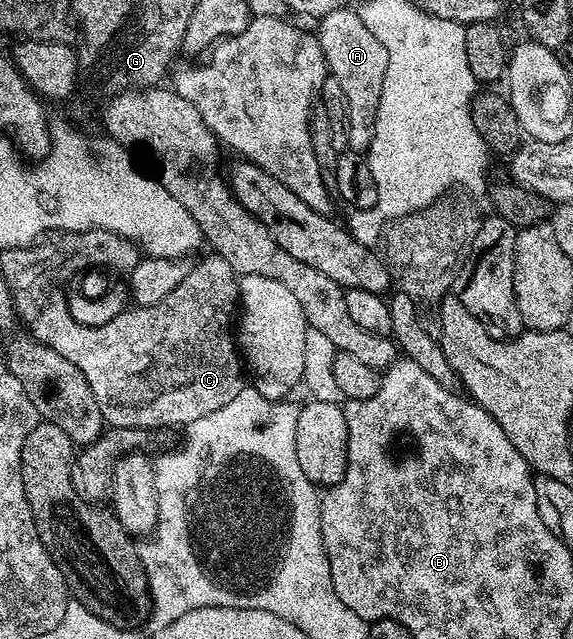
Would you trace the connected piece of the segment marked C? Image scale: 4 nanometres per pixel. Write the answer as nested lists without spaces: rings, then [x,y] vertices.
[[[208,253],[208,256],[197,267],[195,264],[189,270],[187,277],[177,285],[174,293],[170,293],[164,298],[164,302],[153,307],[133,306],[131,309],[124,310],[118,317],[114,317],[114,321],[110,321],[101,327],[78,325],[74,321],[74,317],[70,317],[67,298],[63,294],[61,296],[56,295],[49,303],[47,300],[43,304],[40,317],[34,323],[34,327],[36,327],[34,328],[34,334],[40,342],[45,343],[50,349],[54,349],[54,353],[62,353],[66,360],[76,365],[82,371],[86,381],[89,382],[90,389],[93,390],[98,405],[101,407],[105,420],[111,426],[142,427],[145,429],[153,429],[152,427],[176,427],[179,423],[187,425],[198,421],[198,417],[206,417],[206,413],[214,413],[214,409],[222,409],[222,405],[227,405],[229,401],[234,401],[234,397],[238,397],[238,393],[243,391],[246,386],[246,371],[242,366],[242,355],[238,350],[237,340],[234,338],[234,316],[238,311],[239,297],[240,285],[236,270],[221,255]]]

